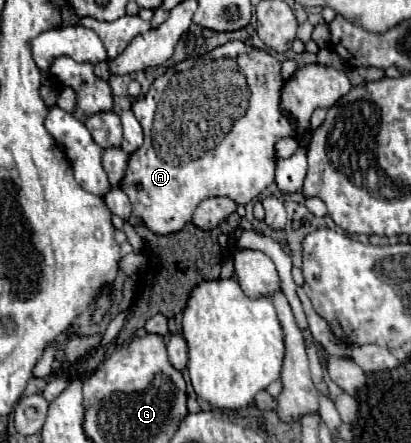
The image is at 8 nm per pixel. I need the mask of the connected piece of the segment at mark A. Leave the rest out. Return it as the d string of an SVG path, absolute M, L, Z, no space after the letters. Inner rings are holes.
M229 41L199 59L187 59L169 67L163 77L157 77L147 95L131 107L145 131L145 143L129 157L125 177L119 183L133 205L127 221L131 225L143 221L151 231L167 235L183 229L183 225L191 221L195 207L207 197L229 197L237 205L253 203L257 195L273 183L275 143L283 137L297 135L291 123L293 117L281 109L279 99L283 85L285 79L281 77L279 59L245 41ZM153 129L159 129L159 155L153 147Z

